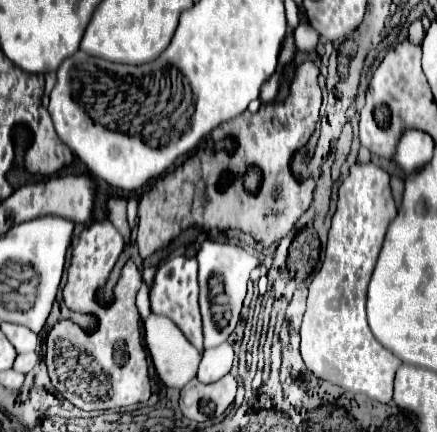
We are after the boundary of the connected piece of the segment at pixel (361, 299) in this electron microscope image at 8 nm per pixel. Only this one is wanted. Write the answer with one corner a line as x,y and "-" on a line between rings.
373,163
353,165
349,177
339,187
325,259
309,285
307,311
301,323
301,357
307,369
345,391
363,393
381,403
393,399
393,379
401,361
379,345
367,325
367,285
387,225
395,215
397,207
391,197
389,173

